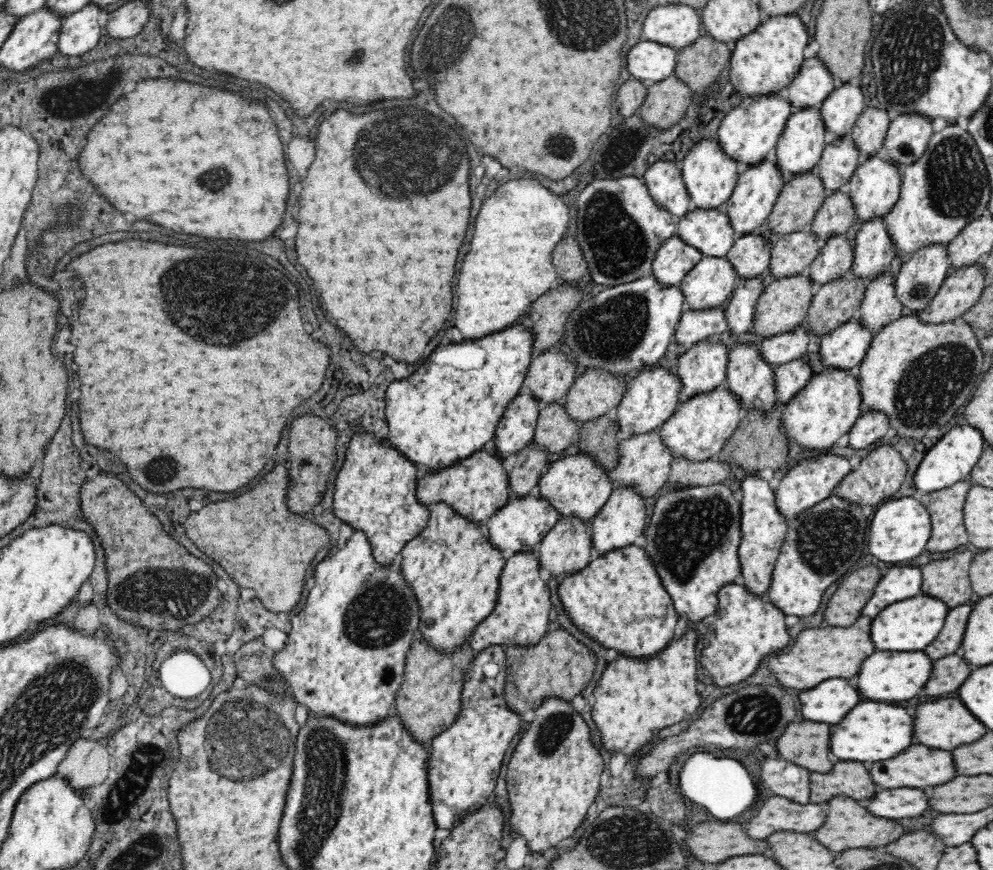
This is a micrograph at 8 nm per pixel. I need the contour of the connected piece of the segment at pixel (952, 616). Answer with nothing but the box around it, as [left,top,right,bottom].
[926,606,974,660]

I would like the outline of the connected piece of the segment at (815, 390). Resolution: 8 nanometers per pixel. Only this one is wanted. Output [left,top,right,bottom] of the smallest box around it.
[780,369,863,452]

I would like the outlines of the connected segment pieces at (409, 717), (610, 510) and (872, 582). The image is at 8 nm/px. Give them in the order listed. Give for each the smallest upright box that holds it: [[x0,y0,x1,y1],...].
[[393,637,475,746],[590,487,646,557],[824,566,882,626]]

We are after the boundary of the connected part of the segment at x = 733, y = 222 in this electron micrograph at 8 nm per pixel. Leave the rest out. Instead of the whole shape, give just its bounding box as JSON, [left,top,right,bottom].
[722,158,785,238]

